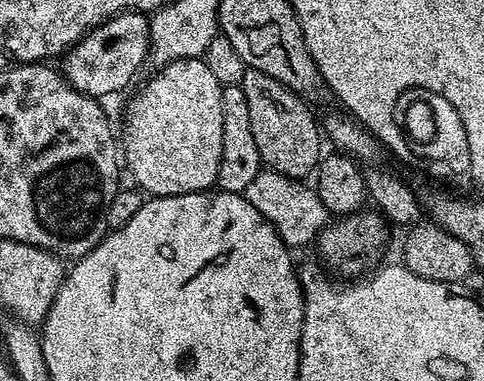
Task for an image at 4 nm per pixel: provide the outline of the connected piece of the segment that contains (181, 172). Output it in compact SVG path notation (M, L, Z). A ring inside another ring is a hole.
M199 57L182 59L181 61L171 61L165 69L157 69L151 74L153 77L137 91L132 97L132 102L128 105L128 110L124 113L124 137L122 133L122 161L132 172L132 177L137 186L145 194L152 197L169 197L170 195L182 195L183 193L203 193L211 190L216 185L218 175L218 163L222 159L222 87L218 79L214 79L214 74L210 67Z

